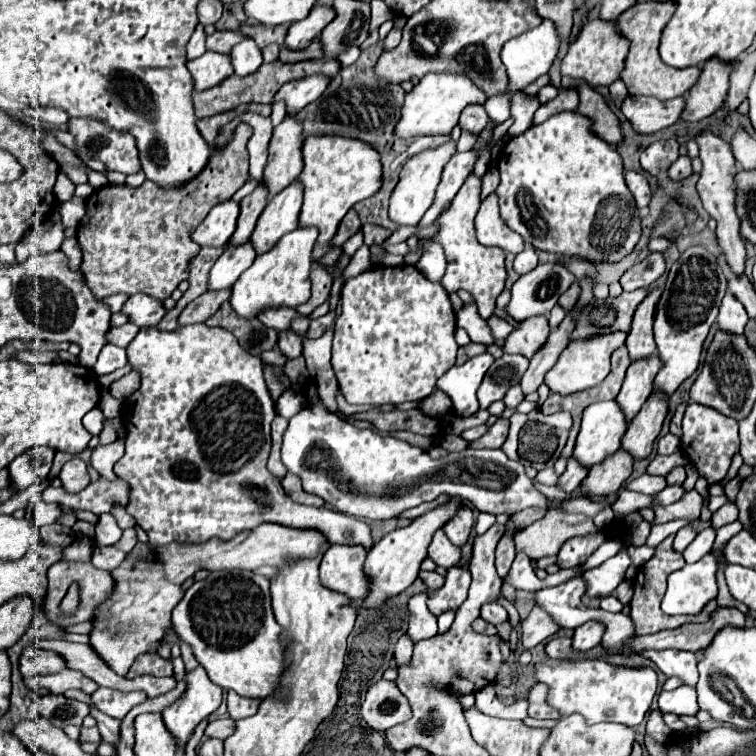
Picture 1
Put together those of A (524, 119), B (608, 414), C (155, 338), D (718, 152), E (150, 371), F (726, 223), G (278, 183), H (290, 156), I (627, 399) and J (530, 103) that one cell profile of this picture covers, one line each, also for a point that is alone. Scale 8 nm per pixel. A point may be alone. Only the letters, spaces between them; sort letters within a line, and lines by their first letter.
A J
B
C E
D F
G H
I

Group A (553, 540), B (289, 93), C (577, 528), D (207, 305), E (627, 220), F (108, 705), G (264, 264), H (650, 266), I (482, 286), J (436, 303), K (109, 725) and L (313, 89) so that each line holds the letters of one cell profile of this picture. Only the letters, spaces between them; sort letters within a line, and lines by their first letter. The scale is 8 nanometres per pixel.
A C
B L
D
E
F
G
H
I
J
K

